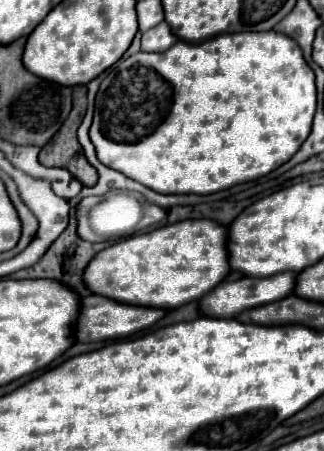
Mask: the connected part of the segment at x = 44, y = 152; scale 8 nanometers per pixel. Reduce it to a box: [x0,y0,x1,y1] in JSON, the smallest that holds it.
[39,87,97,185]

